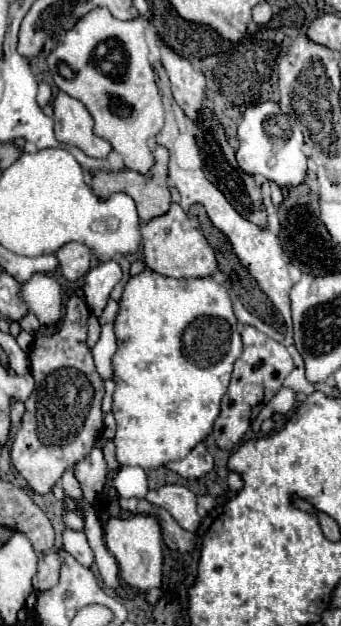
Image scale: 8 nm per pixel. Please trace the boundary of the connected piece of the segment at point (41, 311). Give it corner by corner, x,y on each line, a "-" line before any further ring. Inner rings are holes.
36,273
22,285
22,297
42,325
54,325
62,318
62,289
47,273

